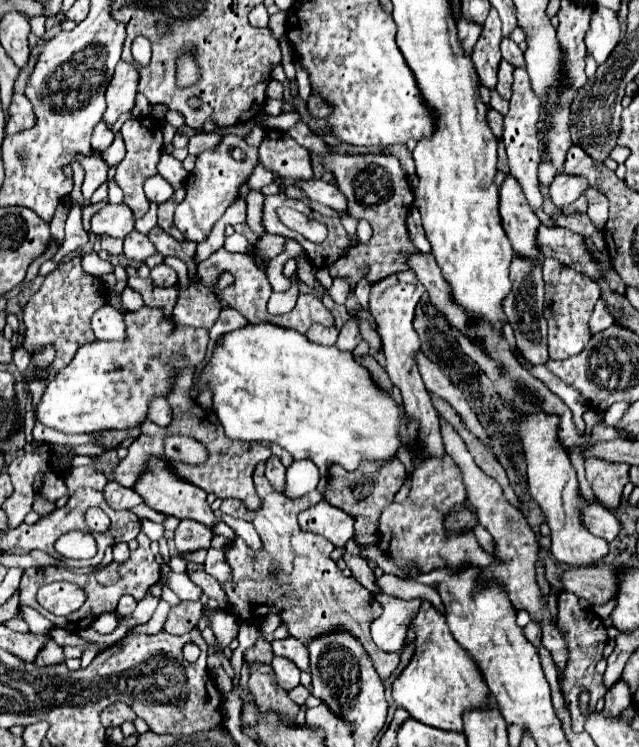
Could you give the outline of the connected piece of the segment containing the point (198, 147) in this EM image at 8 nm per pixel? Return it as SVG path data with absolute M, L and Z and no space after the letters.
M202 132L202 134L196 134L188 142L188 152L190 152L190 155L198 156L198 154L206 149L218 146L220 140L222 140L222 136L218 132Z

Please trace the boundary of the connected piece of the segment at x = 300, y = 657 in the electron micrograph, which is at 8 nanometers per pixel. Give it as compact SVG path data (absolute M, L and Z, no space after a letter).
M294 636L282 640L272 640L272 650L276 656L290 658L300 670L308 670L308 648Z

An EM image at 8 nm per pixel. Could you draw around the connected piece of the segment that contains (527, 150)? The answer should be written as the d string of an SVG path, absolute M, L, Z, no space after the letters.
M516 68L514 82L512 82L510 110L504 116L502 140L504 140L506 152L508 152L508 160L510 160L510 174L520 182L524 196L532 210L542 208L542 202L544 202L542 194L540 194L540 182L538 182L538 164L540 164L540 138L538 138L538 130L536 130L538 120L540 120L540 100L530 86L528 72Z

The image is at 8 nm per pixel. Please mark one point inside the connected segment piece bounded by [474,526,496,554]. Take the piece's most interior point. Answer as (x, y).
(483, 536)

